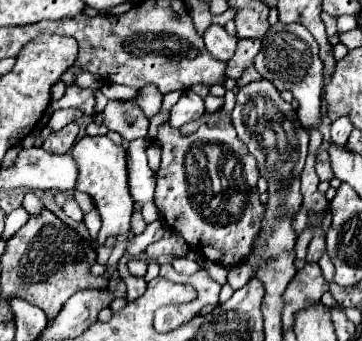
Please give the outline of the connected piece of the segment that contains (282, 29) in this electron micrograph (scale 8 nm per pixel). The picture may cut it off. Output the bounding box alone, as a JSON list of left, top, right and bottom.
[256,23,324,131]

